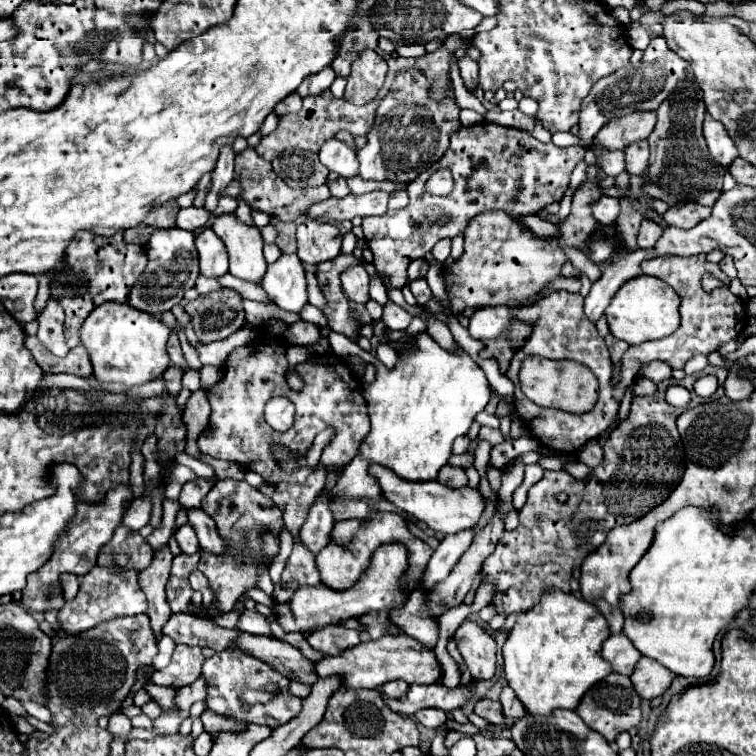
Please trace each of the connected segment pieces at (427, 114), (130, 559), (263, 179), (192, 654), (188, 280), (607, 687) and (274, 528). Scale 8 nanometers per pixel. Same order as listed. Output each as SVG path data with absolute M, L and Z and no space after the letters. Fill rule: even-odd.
M409 69L409 71L401 71L389 91L389 95L381 101L379 109L377 109L377 117L375 117L375 125L373 129L367 133L367 145L363 149L357 151L359 157L359 175L363 179L371 179L371 181L393 181L393 183L409 183L413 181L421 171L425 171L427 167L433 165L433 161L439 161L445 153L445 149L449 147L449 135L453 131L457 131L461 127L459 123L459 109L453 101L453 91L449 89L449 97L441 103L431 101L427 97L429 85L425 81L425 77L421 75L419 69Z
M119 525L113 533L113 539L101 547L97 563L101 565L117 563L125 569L143 571L151 559L153 559L153 549L147 543L147 539L143 539L139 531Z
M247 147L243 153L239 153L235 157L235 173L241 175L241 179L233 181L221 195L231 195L231 197L243 195L251 207L255 207L263 213L269 213L273 217L279 217L281 221L295 221L299 215L305 213L305 209L309 209L309 205L313 205L317 201L325 201L331 197L327 185L292 189L289 185L285 185L285 181L279 183L279 177L275 175L271 163L257 157L257 151L251 147Z
M177 645L169 667L155 671L151 681L157 685L175 685L175 687L189 685L201 675L203 663L205 663L205 655L201 647Z
M173 227L173 229L155 229L149 245L147 245L147 255L149 255L149 263L147 263L147 273L155 275L153 281L151 277L149 283L135 283L129 295L129 305L153 313L153 315L161 315L163 311L169 311L173 305L177 305L183 299L183 293L187 289L191 289L195 285L195 279L199 275L199 259L197 259L197 249L193 245L193 233Z
M611 673L607 675L603 681L599 681L597 685L593 685L581 699L579 707L575 709L581 719L597 733L601 733L607 741L615 741L615 737L623 731L629 731L633 727L639 725L641 721L641 699L637 697L637 691L633 689L633 683L629 677L619 675L619 673Z
M219 479L205 497L201 507L217 523L217 533L221 535L221 539L227 543L229 549L229 555L225 557L201 551L201 561L199 561L199 571L205 573L205 577L209 579L209 585L213 587L215 599L219 603L219 611L227 613L233 609L235 601L241 595L245 595L249 589L257 585L259 571L269 569L271 565L269 557L265 557L261 549L263 541L261 535L269 531L275 537L279 537L281 531L285 529L285 523L281 517L281 509L277 509L277 505L273 505L269 497L265 497L259 489L251 487L247 481ZM253 553L257 553L257 557L253 557Z

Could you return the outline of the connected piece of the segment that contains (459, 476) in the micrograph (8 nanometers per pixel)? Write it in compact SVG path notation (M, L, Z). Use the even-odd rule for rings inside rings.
M445 465L437 477L437 481L441 481L441 485L447 485L447 487L463 487L467 485L467 475L465 475L465 469L461 467L451 467L451 465Z

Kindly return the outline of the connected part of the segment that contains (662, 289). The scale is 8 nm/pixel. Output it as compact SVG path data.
M641 275L627 281L627 285L617 291L617 297L613 297L609 309L605 309L605 317L611 335L627 341L629 345L663 339L679 327L679 295L665 281L651 275Z

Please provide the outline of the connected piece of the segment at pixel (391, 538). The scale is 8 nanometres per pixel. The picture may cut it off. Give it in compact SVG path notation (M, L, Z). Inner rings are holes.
M377 513L377 515L371 515L369 521L365 521L365 525L361 525L361 529L357 531L357 535L353 537L353 543L347 547L347 549L337 549L335 543L329 543L327 547L323 547L319 553L317 553L317 567L321 571L321 579L325 585L329 585L329 589L337 589L337 591L343 591L343 589L349 589L357 583L357 579L367 571L367 567L371 565L371 557L375 553L375 549L379 545L385 545L385 543L403 543L407 547L407 561L409 561L409 567L405 571L405 581L407 581L407 587L413 587L421 581L423 577L423 571L433 555L433 549L421 541L419 537L415 537L409 527L407 527L407 521L395 513Z

